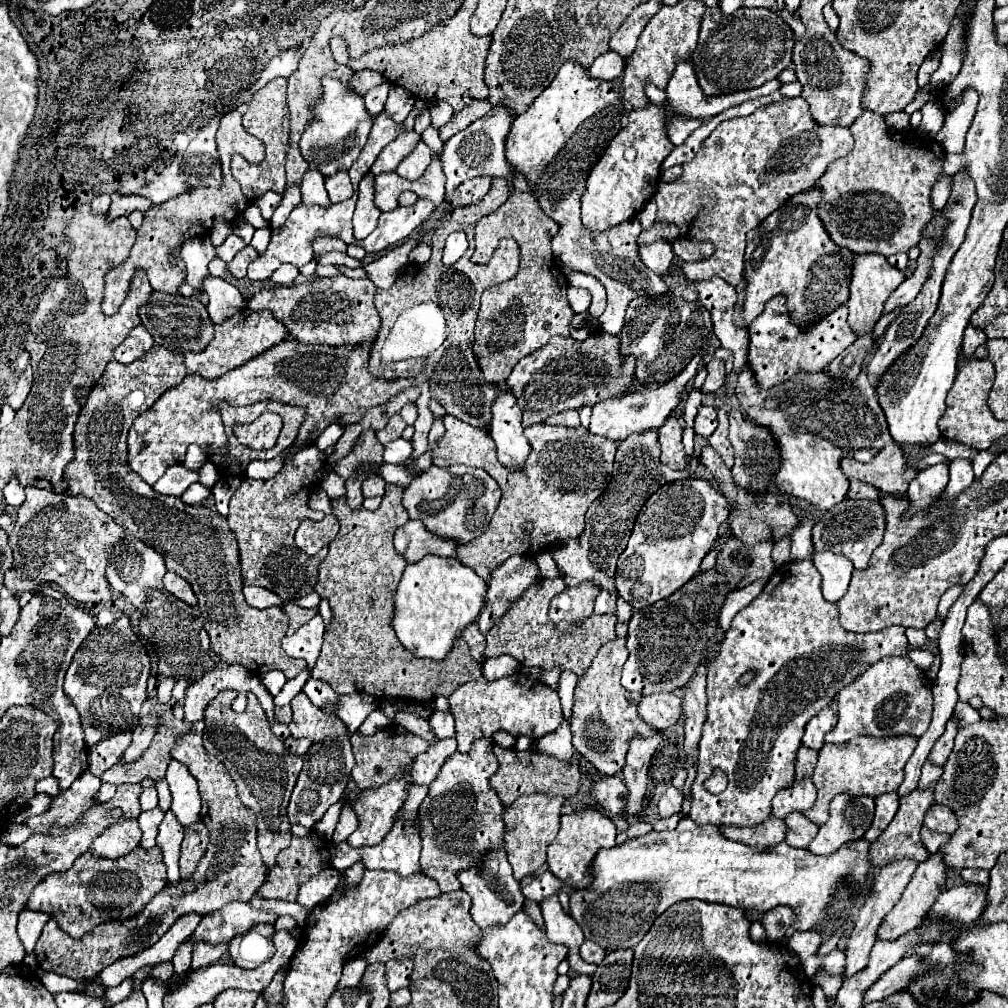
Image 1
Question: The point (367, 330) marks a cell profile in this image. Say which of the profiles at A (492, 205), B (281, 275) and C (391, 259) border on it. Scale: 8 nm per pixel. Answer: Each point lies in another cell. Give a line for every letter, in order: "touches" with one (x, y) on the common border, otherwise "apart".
A: touches (378, 314)
B: touches (283, 285)
C: touches (361, 278)

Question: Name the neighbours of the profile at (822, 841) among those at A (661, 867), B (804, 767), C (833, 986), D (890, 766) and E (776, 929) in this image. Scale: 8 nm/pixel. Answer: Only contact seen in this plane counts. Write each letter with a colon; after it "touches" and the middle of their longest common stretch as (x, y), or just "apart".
A: touches (835, 850)
B: apart
C: apart
D: touches (840, 793)
E: apart

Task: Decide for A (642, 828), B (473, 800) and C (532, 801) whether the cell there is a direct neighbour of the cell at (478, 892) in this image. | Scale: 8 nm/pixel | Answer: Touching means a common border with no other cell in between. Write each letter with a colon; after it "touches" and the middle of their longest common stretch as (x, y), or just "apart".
A: apart
B: touches (475, 866)
C: touches (511, 867)

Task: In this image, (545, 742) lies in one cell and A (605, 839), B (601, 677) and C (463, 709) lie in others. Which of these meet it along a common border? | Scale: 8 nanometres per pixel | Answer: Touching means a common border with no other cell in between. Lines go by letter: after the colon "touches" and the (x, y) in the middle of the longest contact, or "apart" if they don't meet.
A: apart
B: touches (571, 739)
C: touches (550, 732)

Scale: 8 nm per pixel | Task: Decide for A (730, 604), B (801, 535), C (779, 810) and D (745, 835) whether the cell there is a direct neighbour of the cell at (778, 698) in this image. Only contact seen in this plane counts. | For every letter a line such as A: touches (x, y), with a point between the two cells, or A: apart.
A: touches (744, 608)
B: touches (801, 561)
C: touches (776, 795)
D: touches (746, 826)

